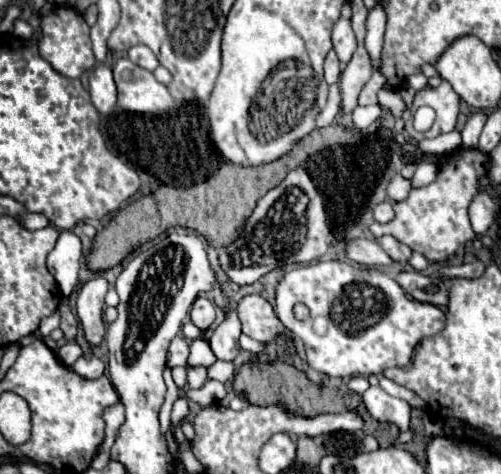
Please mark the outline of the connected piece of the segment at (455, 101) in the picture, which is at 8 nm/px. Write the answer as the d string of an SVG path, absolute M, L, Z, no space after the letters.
M441 82L437 88L423 88L417 92L413 104L409 106L409 116L419 106L431 106L437 112L435 124L427 132L417 132L413 128L413 118L405 118L405 130L413 140L425 140L425 138L435 138L443 132L451 132L455 128L457 116L459 116L459 96L451 88L449 82Z

